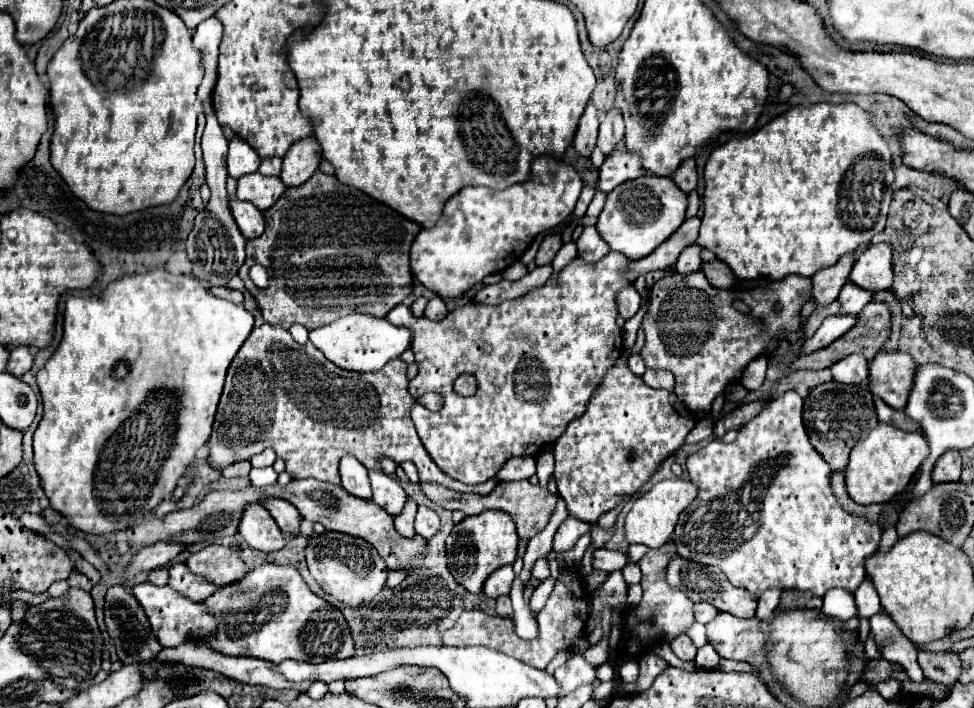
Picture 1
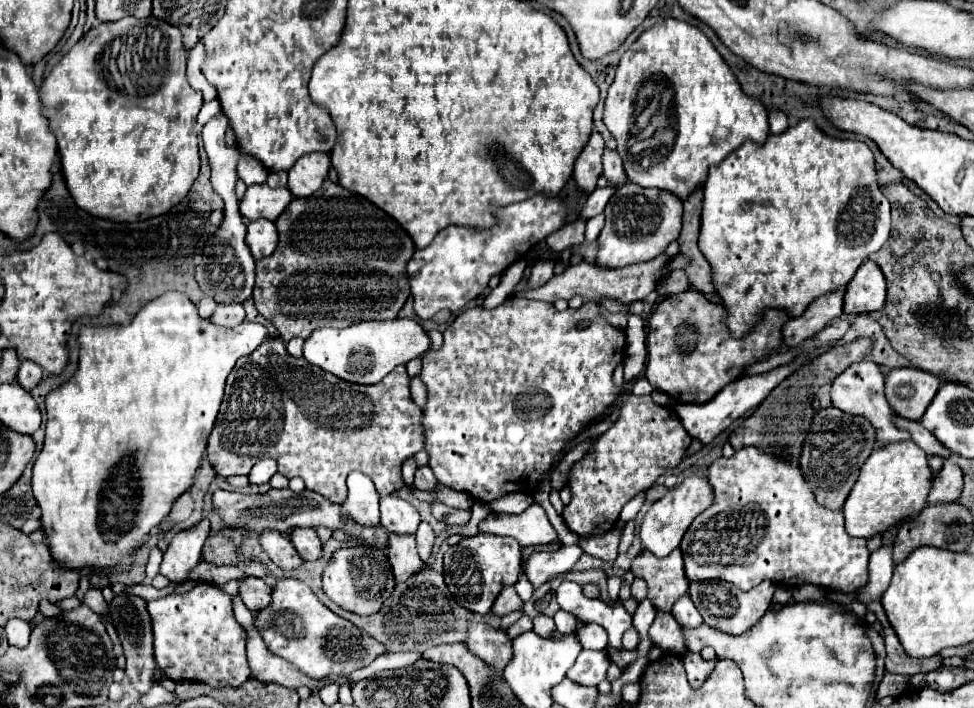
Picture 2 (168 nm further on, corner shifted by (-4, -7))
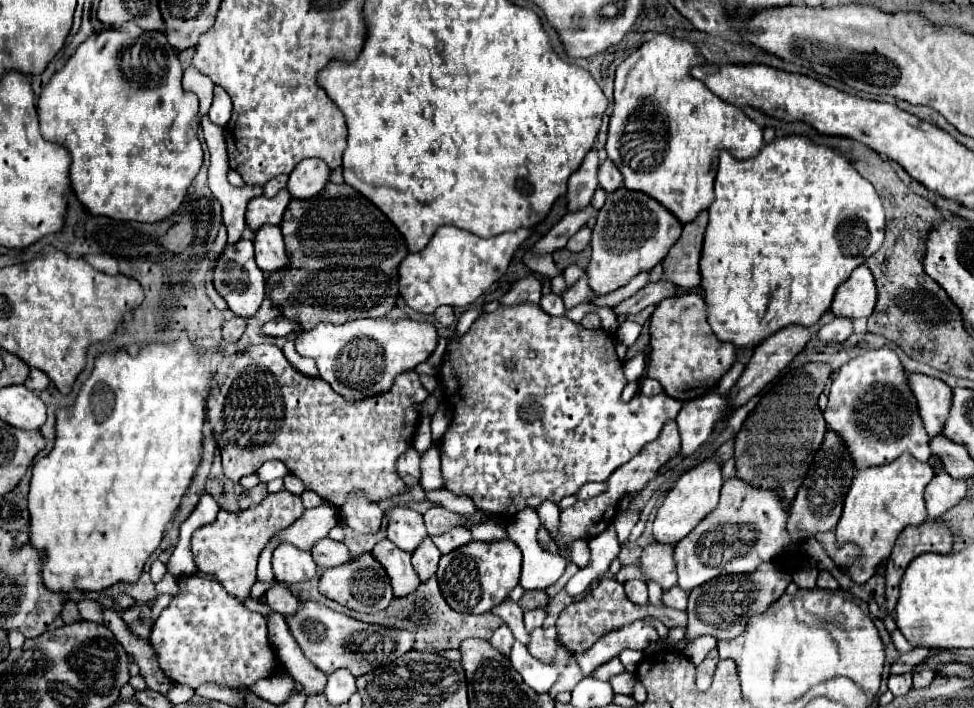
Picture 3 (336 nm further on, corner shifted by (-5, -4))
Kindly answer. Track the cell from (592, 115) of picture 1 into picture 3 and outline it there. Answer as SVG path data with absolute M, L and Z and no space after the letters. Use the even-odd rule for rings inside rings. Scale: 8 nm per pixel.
M592 149L580 169L568 179L568 211L582 211L582 207L590 205L590 199L598 187L598 155Z

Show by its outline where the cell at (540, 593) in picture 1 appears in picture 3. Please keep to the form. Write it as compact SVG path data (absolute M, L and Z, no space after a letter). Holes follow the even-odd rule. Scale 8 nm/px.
M534 629L532 631L532 643L528 647L530 655L540 659L542 663L552 663L554 661L554 653L556 653L556 641L554 639L546 639L544 637L544 629Z

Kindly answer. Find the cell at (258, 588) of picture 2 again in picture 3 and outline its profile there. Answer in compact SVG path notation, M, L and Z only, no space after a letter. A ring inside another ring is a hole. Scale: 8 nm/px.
M276 583L276 587L266 593L266 603L282 615L294 615L294 611L298 611L298 599L290 595L282 583Z

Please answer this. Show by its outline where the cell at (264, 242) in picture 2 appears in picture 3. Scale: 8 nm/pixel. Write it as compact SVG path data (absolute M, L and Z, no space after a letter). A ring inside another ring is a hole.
M264 225L262 229L258 229L258 233L254 235L254 247L256 247L256 263L264 273L284 269L284 265L288 263L284 239L280 227L276 225Z

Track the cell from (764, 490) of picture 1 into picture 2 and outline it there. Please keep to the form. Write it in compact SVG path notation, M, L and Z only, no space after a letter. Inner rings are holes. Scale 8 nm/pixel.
M745 446L731 458L717 458L707 468L707 482L713 488L715 500L693 520L679 546L689 580L719 578L741 590L751 590L763 580L785 586L807 582L843 594L853 594L867 582L869 550L865 538L853 538L847 534L841 510L829 510L815 502L815 494L803 476L799 462L763 452L757 446Z

